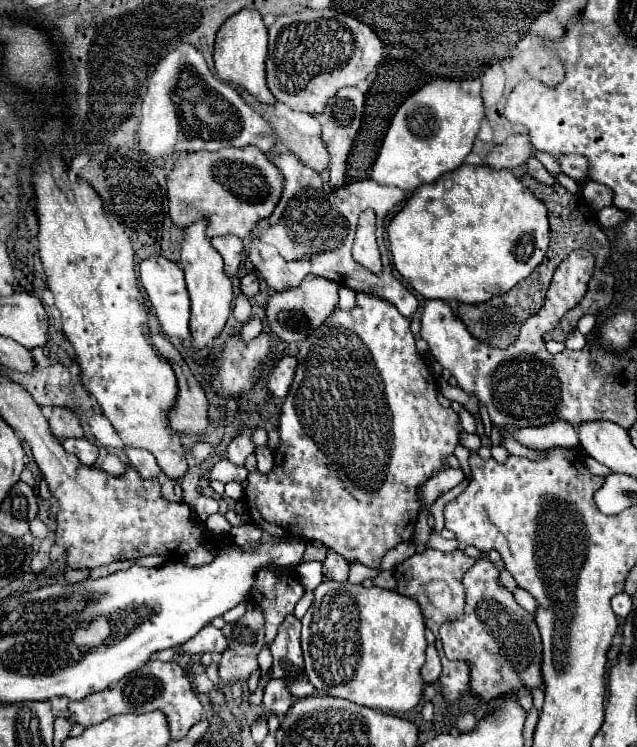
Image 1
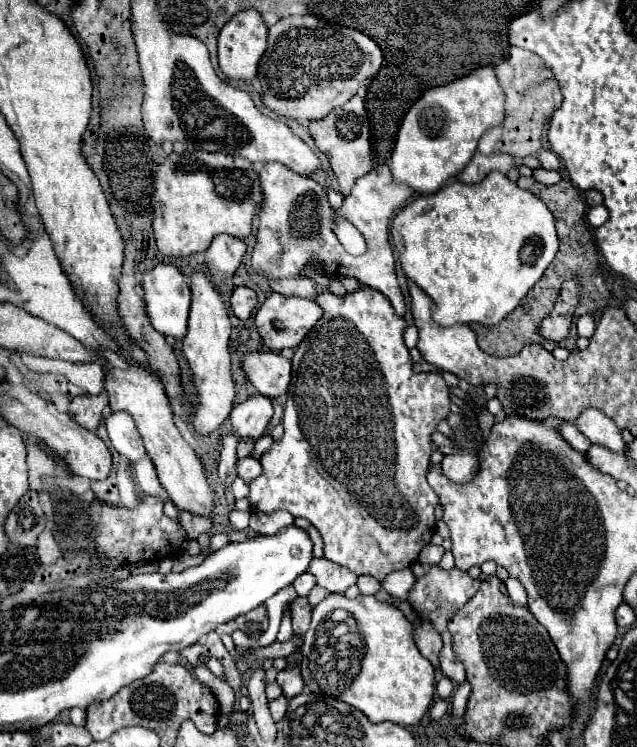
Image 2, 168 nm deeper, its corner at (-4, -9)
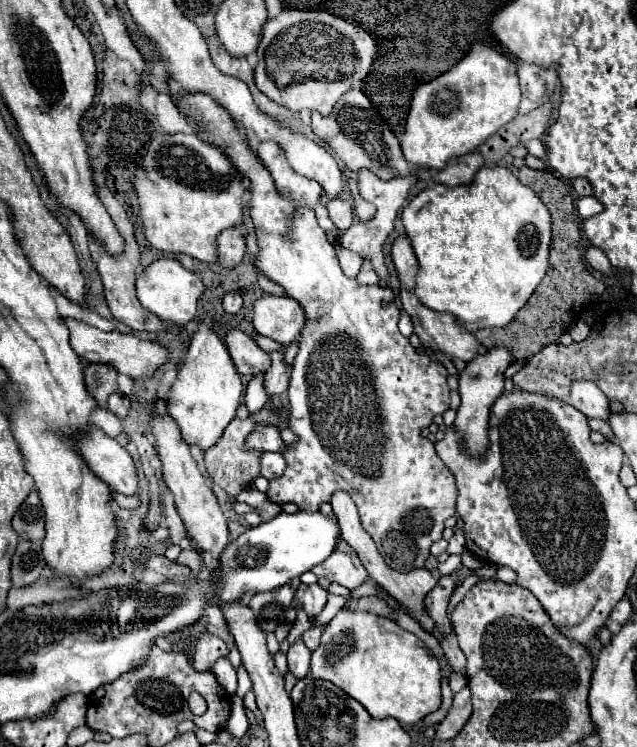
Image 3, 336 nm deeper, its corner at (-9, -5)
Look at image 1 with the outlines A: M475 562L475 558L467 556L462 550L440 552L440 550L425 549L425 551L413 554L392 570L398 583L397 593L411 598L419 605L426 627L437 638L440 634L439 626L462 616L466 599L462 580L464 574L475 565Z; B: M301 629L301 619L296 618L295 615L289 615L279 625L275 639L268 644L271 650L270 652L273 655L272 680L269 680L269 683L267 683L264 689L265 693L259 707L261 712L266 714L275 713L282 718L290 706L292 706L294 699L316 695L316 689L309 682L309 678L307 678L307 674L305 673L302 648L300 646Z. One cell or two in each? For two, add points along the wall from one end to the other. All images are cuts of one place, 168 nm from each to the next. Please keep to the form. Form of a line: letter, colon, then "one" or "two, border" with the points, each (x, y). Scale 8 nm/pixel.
A: one
B: two, border (271, 678), (283, 678), (289, 693), (294, 698)

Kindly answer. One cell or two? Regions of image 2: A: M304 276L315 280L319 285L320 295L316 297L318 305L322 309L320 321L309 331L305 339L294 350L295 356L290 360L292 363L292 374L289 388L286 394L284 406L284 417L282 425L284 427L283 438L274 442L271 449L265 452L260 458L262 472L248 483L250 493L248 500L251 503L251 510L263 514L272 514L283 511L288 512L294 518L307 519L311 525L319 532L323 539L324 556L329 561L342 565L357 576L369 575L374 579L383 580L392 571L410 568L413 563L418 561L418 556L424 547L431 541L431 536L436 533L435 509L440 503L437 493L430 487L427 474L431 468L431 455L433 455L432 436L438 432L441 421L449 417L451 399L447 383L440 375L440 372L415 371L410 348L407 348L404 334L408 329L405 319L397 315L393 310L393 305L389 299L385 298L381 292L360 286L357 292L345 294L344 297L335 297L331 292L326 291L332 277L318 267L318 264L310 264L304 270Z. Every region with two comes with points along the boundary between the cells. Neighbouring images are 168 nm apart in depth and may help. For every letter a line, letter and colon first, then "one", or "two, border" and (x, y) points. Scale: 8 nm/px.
A: one

